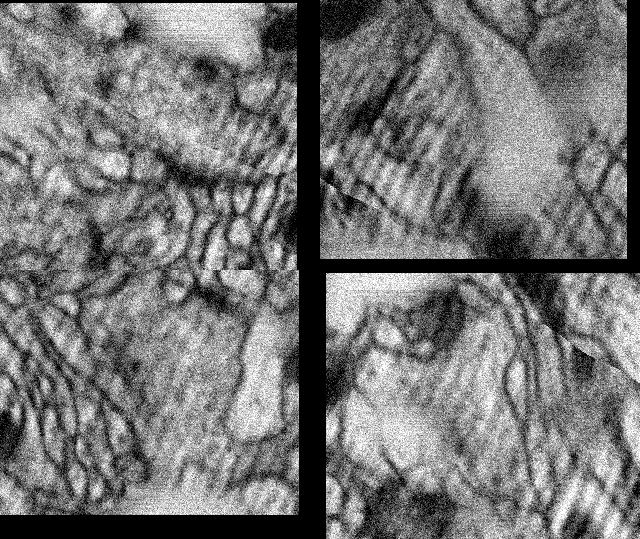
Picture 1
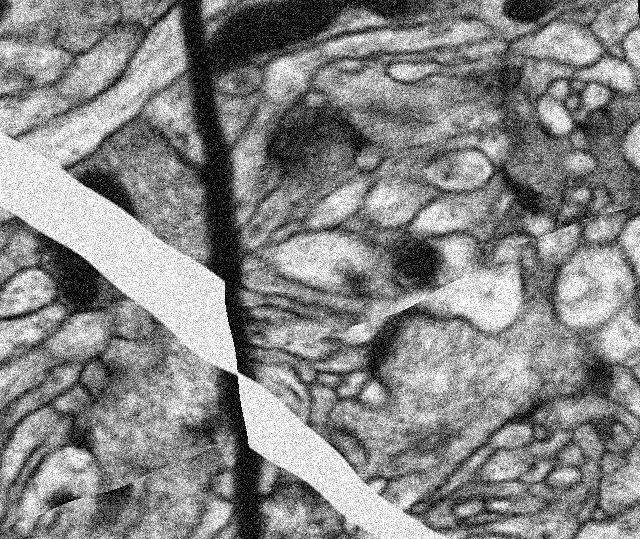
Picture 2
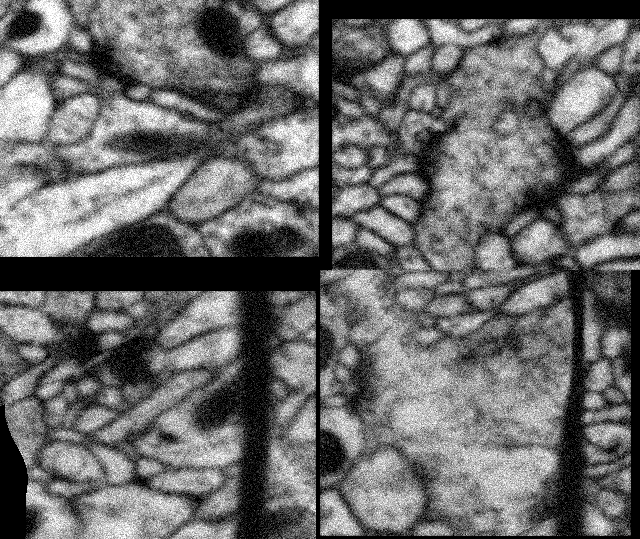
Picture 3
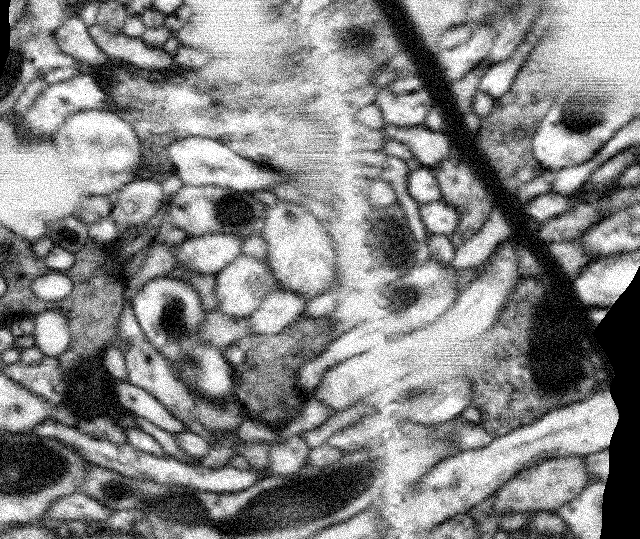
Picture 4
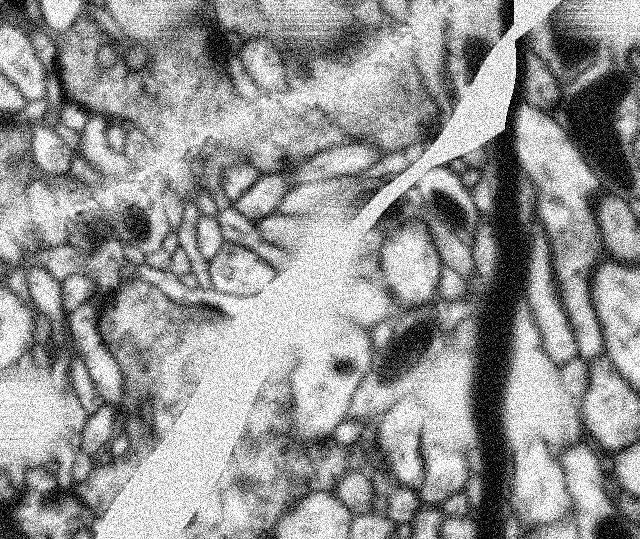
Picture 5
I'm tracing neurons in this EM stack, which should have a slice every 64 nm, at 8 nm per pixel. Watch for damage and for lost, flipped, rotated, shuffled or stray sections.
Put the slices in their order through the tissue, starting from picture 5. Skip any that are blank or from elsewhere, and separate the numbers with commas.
5, 3, 1, 2, 4

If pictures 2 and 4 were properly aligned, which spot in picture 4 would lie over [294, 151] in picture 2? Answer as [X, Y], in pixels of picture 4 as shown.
[284, 391]

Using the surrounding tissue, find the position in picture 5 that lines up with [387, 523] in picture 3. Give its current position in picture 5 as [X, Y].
[337, 530]

